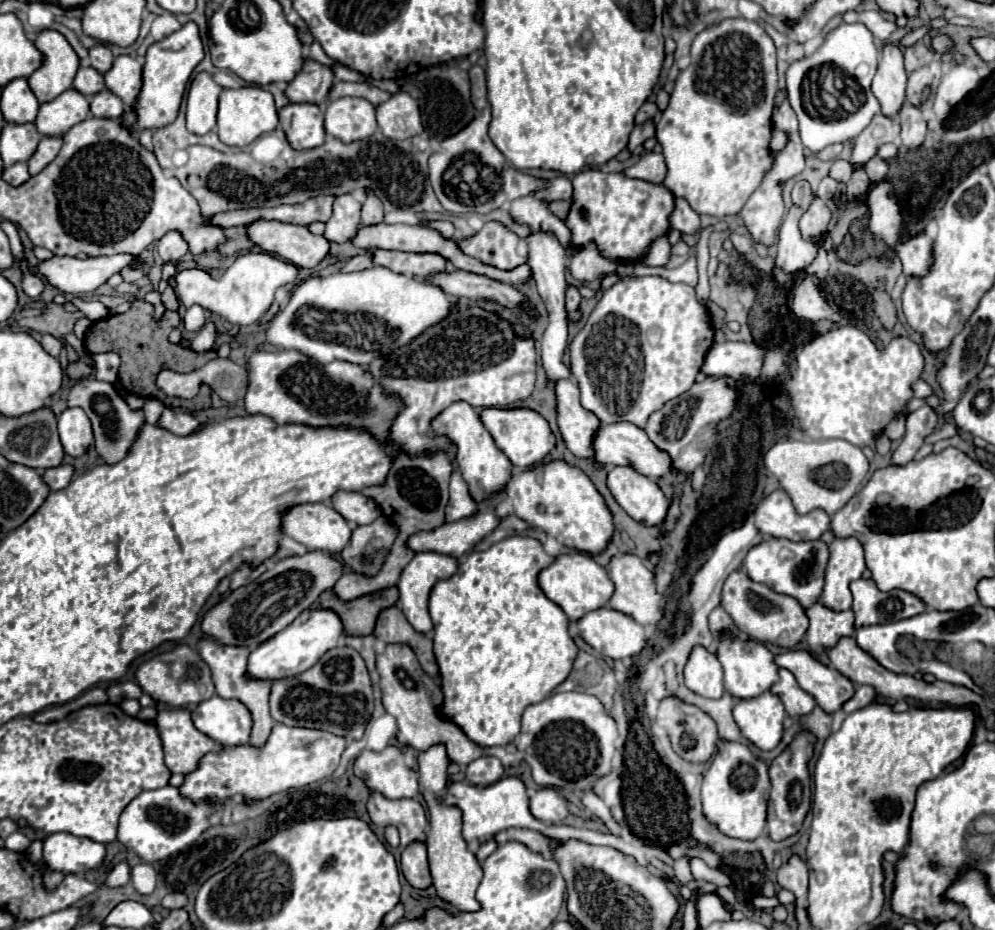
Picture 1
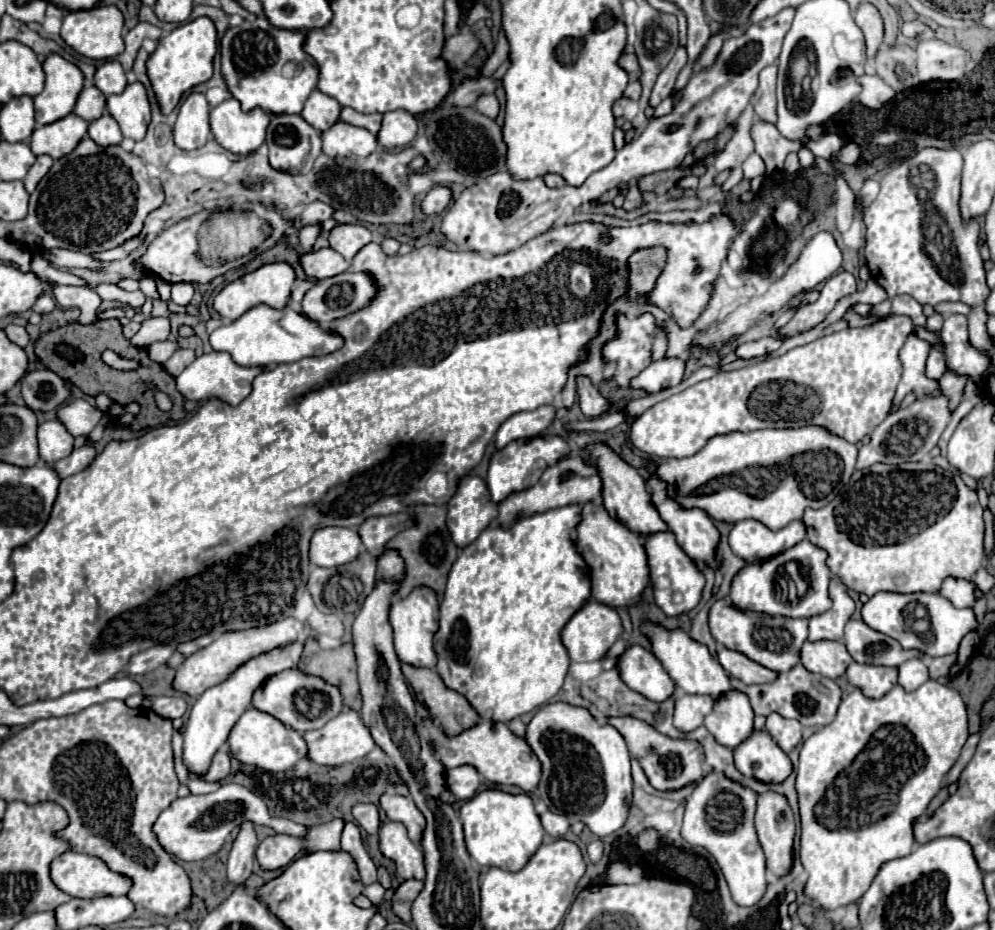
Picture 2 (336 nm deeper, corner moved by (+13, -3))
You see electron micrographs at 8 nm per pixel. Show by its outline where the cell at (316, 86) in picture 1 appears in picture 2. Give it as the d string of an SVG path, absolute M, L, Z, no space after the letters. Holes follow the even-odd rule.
M314 89L312 93L310 93L310 97L306 99L306 103L304 103L304 109L302 109L302 117L314 127L314 129L318 129L318 131L324 131L324 129L328 129L330 125L334 125L338 119L340 119L340 103L334 99L334 97L330 97L330 95L326 95L326 93L322 93L322 91L318 91L318 89Z

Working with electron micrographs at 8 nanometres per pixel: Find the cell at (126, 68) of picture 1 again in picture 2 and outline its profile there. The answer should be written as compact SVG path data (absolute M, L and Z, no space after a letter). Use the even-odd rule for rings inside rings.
M140 81L126 85L126 89L118 95L110 95L106 99L106 109L118 121L124 137L134 141L144 139L150 123L150 103Z

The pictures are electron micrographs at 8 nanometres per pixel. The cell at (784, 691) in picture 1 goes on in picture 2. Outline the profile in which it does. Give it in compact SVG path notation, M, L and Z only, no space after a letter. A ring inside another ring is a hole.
M778 713L766 717L766 731L786 753L790 753L802 739L802 725L796 719L782 719Z

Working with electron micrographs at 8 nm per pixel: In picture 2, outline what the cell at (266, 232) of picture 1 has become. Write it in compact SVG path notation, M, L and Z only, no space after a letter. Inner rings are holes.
M330 247L310 251L310 253L302 253L300 255L300 265L306 271L306 275L314 277L314 279L334 277L334 275L338 275L338 273L342 273L350 267L350 263L344 261L342 255L338 255Z

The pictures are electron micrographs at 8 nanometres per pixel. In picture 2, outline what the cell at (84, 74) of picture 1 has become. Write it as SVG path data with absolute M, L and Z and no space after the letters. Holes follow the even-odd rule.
M84 87L78 95L74 113L80 115L84 121L94 121L104 113L106 107L106 97L102 95L102 91L98 91L96 87Z

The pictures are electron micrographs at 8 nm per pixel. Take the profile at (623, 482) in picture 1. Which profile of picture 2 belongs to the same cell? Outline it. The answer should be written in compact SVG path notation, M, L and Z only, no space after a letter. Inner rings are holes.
M666 531L666 535L650 535L650 539L644 539L644 541L646 541L644 549L648 555L648 567L650 567L650 581L654 587L654 599L660 605L660 609L666 615L680 615L696 607L704 587L704 575L700 573L698 565L676 543L674 533Z

